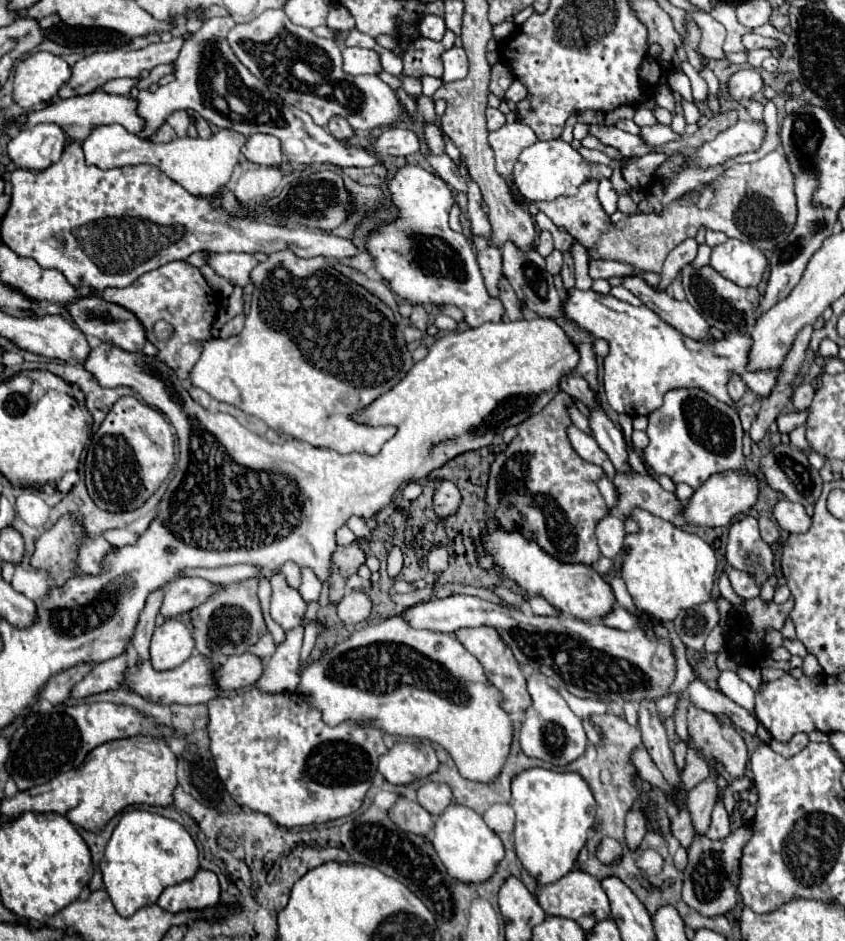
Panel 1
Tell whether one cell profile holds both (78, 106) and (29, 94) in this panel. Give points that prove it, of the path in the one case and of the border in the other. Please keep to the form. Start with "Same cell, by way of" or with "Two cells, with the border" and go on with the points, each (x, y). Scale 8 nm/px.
Two cells, with the border (21, 111), (29, 112), (30, 110), (36, 110), (36, 108), (40, 108), (40, 106), (45, 105)

